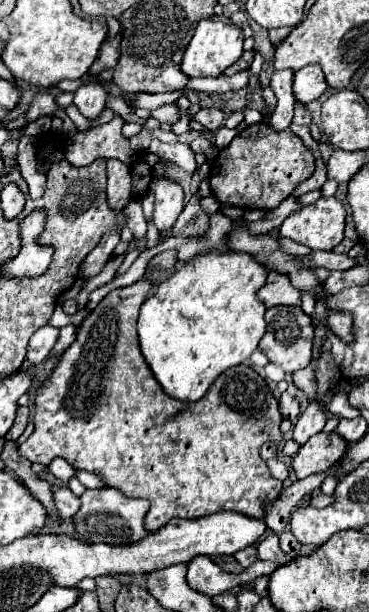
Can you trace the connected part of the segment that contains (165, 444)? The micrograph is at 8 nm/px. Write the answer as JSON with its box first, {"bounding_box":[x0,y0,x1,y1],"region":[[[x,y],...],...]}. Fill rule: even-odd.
{"bounding_box":[20,279,284,531],"region":[[[140,279],[130,287],[122,287],[122,289],[114,289],[110,291],[100,305],[84,319],[84,323],[78,329],[78,337],[76,341],[64,351],[58,367],[54,369],[54,373],[50,375],[50,379],[40,387],[40,395],[34,399],[34,433],[20,445],[20,455],[26,457],[32,463],[42,463],[48,465],[54,457],[62,457],[66,459],[74,469],[86,469],[94,475],[98,475],[108,487],[114,487],[118,491],[122,491],[126,497],[138,497],[138,499],[148,499],[150,501],[150,509],[144,517],[144,529],[155,531],[168,523],[168,519],[172,517],[182,517],[182,519],[196,519],[196,517],[204,517],[210,513],[216,513],[220,509],[232,509],[236,513],[242,513],[246,517],[254,517],[254,519],[264,519],[266,517],[266,507],[272,505],[276,501],[276,497],[282,493],[282,481],[274,479],[268,463],[260,457],[260,447],[266,441],[272,441],[276,445],[282,443],[284,435],[280,431],[280,423],[282,423],[282,415],[278,411],[278,401],[274,399],[270,387],[266,385],[266,381],[262,377],[258,377],[258,373],[246,365],[240,363],[232,369],[226,369],[208,389],[208,395],[204,395],[200,401],[194,403],[186,403],[186,401],[178,401],[170,395],[166,395],[160,387],[160,383],[154,379],[148,363],[142,357],[142,351],[138,347],[138,335],[136,335],[136,319],[138,319],[138,311],[142,307],[142,303],[146,301],[148,293],[150,293],[150,281]]]}

